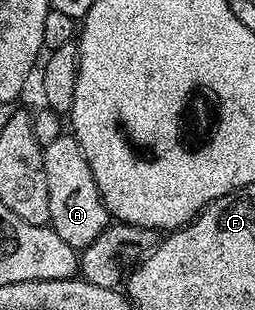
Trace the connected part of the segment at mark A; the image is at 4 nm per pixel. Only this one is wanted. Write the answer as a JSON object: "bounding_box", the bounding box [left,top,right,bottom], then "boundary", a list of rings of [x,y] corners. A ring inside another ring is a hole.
{"bounding_box":[43,132,110,248],"boundary":[[[62,132],[59,140],[43,147],[43,168],[47,172],[47,196],[51,204],[49,225],[59,236],[59,240],[67,240],[74,248],[84,248],[110,225],[109,209],[103,204],[99,188],[95,184],[95,176],[79,148],[77,139],[72,133]]]}

